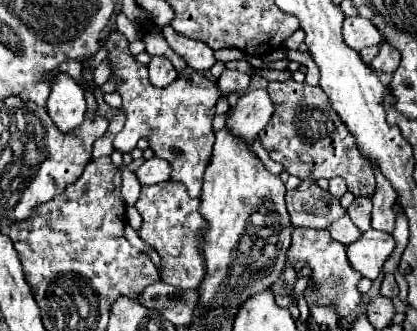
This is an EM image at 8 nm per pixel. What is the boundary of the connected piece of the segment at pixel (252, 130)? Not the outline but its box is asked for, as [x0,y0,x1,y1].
[227,88,273,144]

